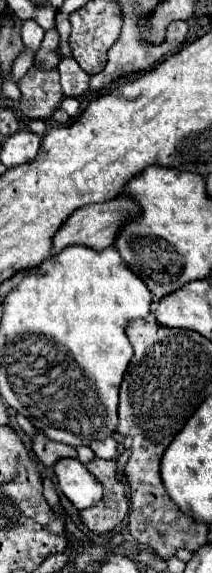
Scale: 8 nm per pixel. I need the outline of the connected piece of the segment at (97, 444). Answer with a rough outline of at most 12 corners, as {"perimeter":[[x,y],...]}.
{"perimeter":[[113,437],[89,445],[101,459],[119,459]]}

